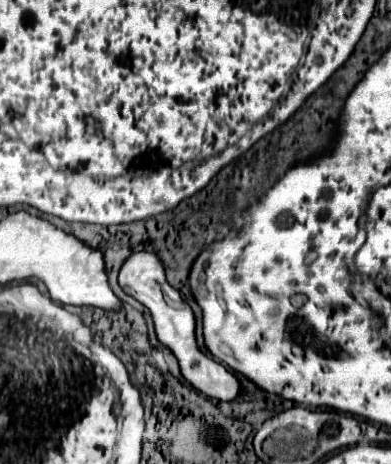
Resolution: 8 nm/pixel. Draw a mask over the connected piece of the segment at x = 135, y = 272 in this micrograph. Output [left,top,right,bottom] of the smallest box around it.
[119,251,239,401]

